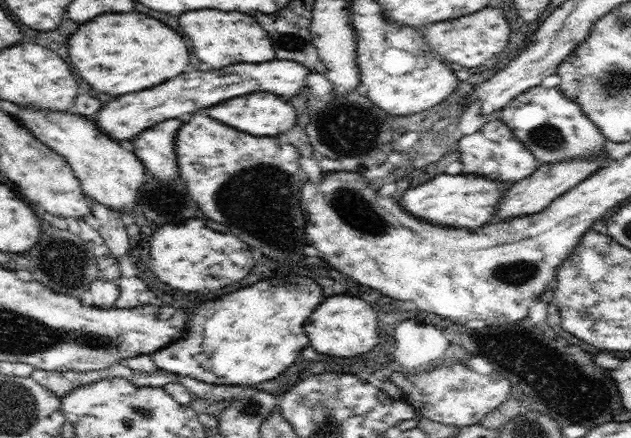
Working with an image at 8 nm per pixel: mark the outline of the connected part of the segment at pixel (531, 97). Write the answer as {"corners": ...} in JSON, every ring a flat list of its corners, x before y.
{"corners":[[536,86,514,98,497,114,540,164,567,162,574,158,607,156,606,137,581,107,557,87]]}

